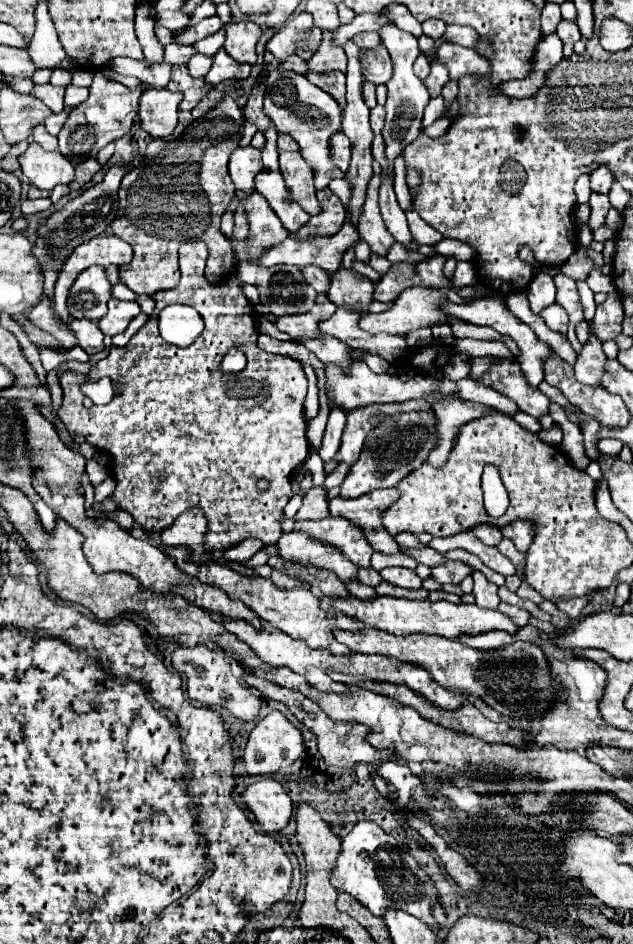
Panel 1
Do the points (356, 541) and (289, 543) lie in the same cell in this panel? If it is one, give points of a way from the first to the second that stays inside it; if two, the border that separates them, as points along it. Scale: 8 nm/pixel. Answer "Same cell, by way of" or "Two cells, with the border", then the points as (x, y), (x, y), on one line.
Two cells, with the border (294, 530), (309, 534), (312, 538), (320, 539), (322, 542), (335, 546), (357, 567)

